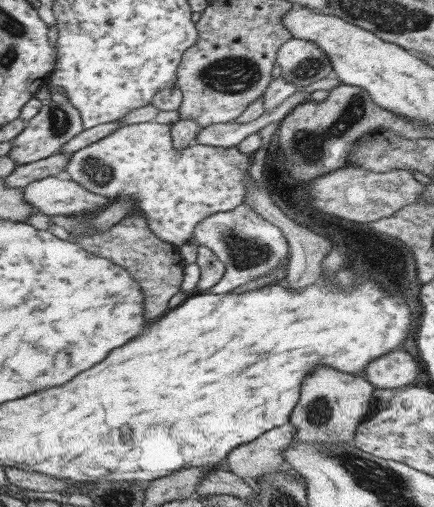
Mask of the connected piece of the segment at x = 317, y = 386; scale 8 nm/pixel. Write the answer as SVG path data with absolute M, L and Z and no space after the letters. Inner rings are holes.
M323 369L307 379L301 387L301 399L293 409L290 422L295 425L294 443L352 443L357 427L370 410L370 398L375 387L361 375L349 375L335 369Z

